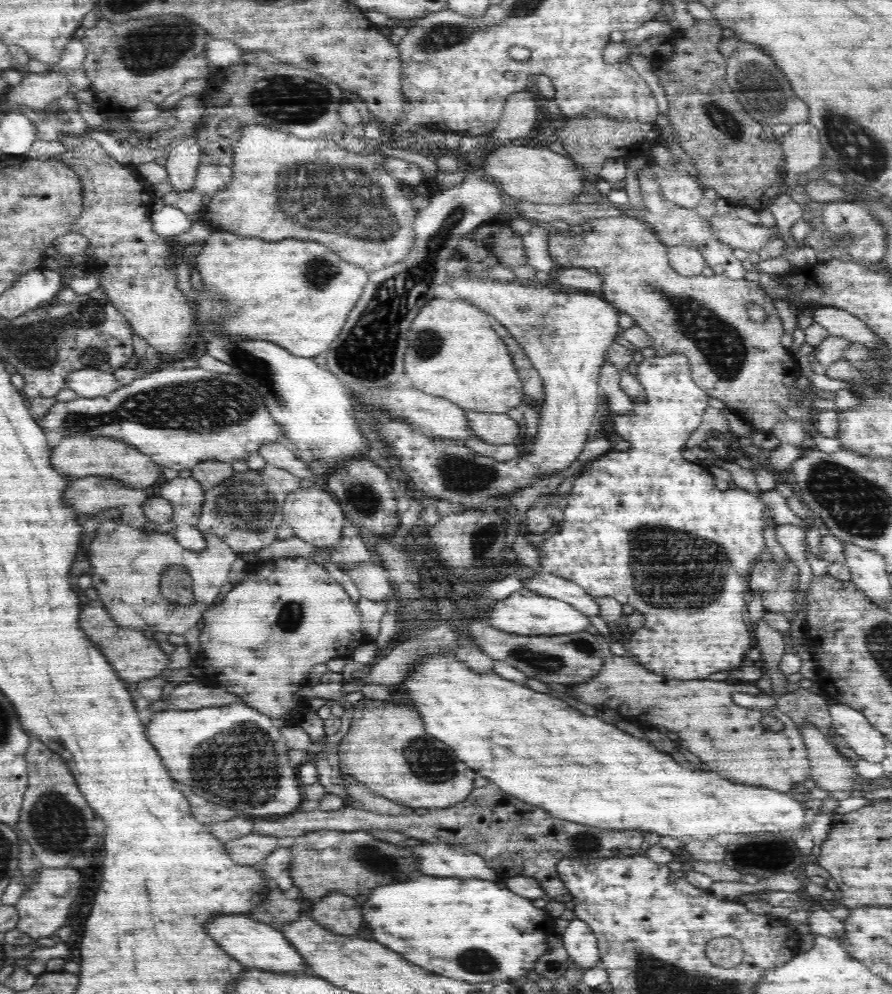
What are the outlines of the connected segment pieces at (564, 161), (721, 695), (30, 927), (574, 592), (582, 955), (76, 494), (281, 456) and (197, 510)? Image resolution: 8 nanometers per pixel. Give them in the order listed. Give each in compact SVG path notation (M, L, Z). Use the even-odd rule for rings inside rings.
M500 146L496 148L484 162L484 170L488 176L494 176L505 196L535 202L536 204L573 204L574 199L584 194L584 175L576 167L575 160L560 155L546 146L530 148L522 146Z
M612 655L605 657L603 667L596 676L580 685L568 686L568 696L582 704L590 704L596 708L616 710L622 716L656 716L652 722L638 722L638 726L664 726L672 732L680 732L680 738L686 742L692 754L698 756L700 761L710 762L712 770L722 770L720 776L736 784L750 784L750 786L778 790L778 792L793 792L794 784L810 778L810 759L806 745L803 742L801 732L793 722L792 717L783 713L780 709L769 711L756 711L742 707L732 699L732 694L762 694L763 691L752 684L729 684L725 681L714 681L711 679L694 680L672 680L664 675L656 674L654 671L646 670L632 656ZM764 716L774 716L784 723L784 729L780 732L772 732L762 726Z
M38 864L38 874L34 876L34 882L30 883L30 890L15 904L19 916L17 929L27 934L31 940L51 937L66 924L66 916L72 908L72 898L78 894L80 872L74 868L50 868Z
M547 571L534 572L532 578L524 580L524 588L534 590L534 593L550 598L558 598L568 602L570 606L578 608L582 614L588 616L599 616L600 605L598 599L588 596L587 592L571 580L556 576Z
M572 919L562 938L570 962L574 962L578 968L584 971L601 966L596 935L582 919Z
M106 477L73 478L72 486L66 492L68 506L74 506L77 513L93 514L106 508L121 510L122 522L130 527L144 528L147 518L142 510L147 490L122 485L120 481L106 480Z
M281 443L264 444L258 452L267 464L288 470L290 474L298 477L301 481L317 482L319 480L314 476L314 473L310 472L310 469L306 468L306 465L302 464L302 461L298 460L292 451L286 449Z
M191 476L162 481L160 487L160 495L172 503L176 526L198 526L205 500L204 492L202 485Z

